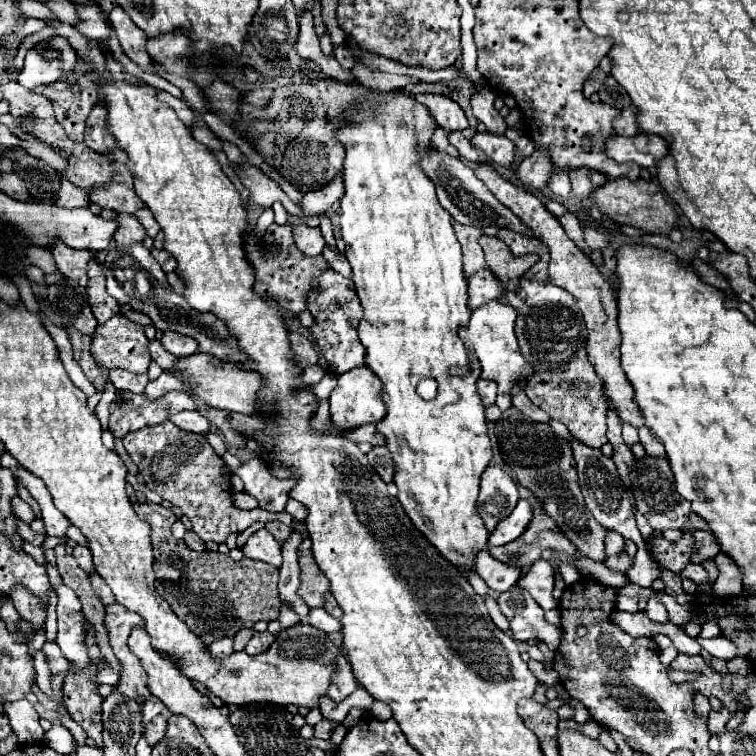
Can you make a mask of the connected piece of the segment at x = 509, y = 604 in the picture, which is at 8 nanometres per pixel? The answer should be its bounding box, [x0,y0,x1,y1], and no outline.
[498,588,560,652]

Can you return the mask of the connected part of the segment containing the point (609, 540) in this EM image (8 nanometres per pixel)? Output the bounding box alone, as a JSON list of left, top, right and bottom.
[606,530,624,556]

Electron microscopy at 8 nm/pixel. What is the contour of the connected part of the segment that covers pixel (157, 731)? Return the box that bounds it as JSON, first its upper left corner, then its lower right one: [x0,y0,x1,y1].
[144,714,166,746]

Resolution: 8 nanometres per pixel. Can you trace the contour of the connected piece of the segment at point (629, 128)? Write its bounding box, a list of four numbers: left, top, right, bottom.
[614,106,638,136]

